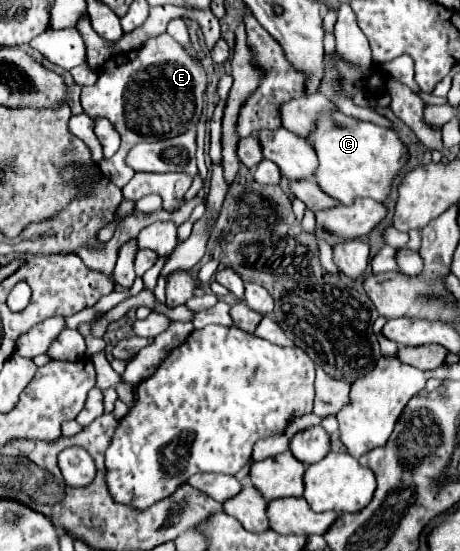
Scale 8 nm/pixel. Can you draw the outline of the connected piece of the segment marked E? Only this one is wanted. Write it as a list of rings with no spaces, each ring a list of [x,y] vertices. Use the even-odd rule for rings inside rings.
[[[167,33],[149,39],[139,49],[113,55],[99,67],[97,75],[95,85],[83,87],[81,105],[91,119],[109,119],[121,135],[119,151],[99,163],[105,177],[121,189],[135,175],[125,163],[133,145],[177,137],[199,123],[205,111],[207,75],[203,65]]]

